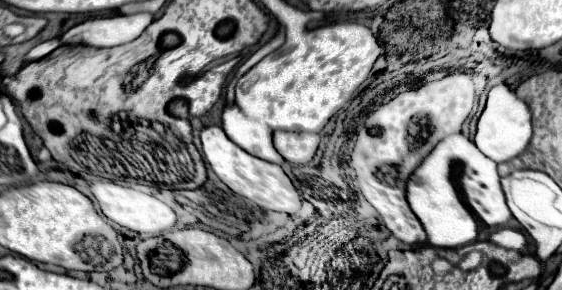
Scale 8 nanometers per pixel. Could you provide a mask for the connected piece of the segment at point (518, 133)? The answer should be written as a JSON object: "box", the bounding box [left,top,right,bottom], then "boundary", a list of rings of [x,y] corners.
{"box":[475,84,531,164],"boundary":[[[505,84],[493,86],[489,90],[489,96],[487,96],[487,106],[477,122],[477,134],[475,134],[477,148],[485,156],[489,156],[491,160],[495,160],[499,164],[499,162],[507,162],[507,160],[519,156],[527,148],[529,140],[531,140],[529,106],[523,100],[519,100],[515,96],[515,92],[511,92]]]}

